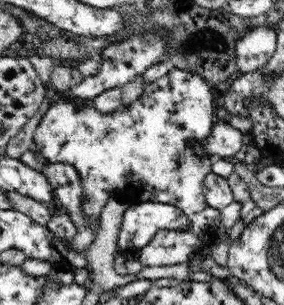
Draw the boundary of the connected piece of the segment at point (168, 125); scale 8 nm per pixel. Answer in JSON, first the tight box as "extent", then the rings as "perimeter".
{"extent":[33,68,244,266],"perimeter":[[[172,68],[146,87],[128,109],[120,107],[108,115],[100,113],[94,107],[80,105],[80,101],[58,100],[50,105],[38,122],[33,148],[48,162],[64,162],[76,167],[82,180],[82,188],[88,196],[84,210],[92,220],[91,227],[96,231],[99,227],[99,213],[111,197],[118,197],[130,204],[154,201],[181,209],[190,218],[192,227],[184,232],[176,229],[158,231],[152,241],[140,249],[139,257],[145,266],[178,266],[186,262],[190,254],[209,246],[222,231],[221,212],[207,204],[203,192],[204,179],[211,172],[211,158],[218,156],[232,160],[234,154],[244,147],[242,132],[232,128],[228,122],[216,121],[212,108],[212,101],[216,100],[216,96],[214,89],[200,76]]]}

